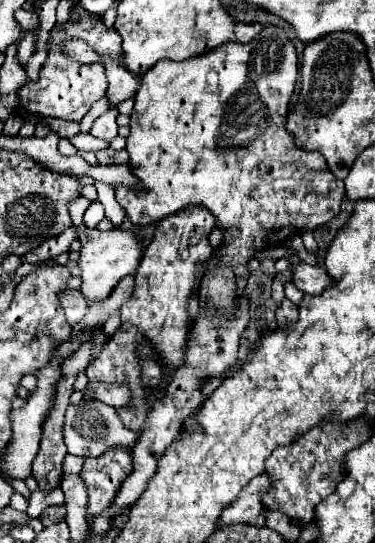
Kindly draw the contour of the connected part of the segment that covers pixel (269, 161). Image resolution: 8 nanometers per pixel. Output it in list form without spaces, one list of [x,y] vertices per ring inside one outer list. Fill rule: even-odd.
[[[264,25],[264,29],[250,41],[250,43],[224,43],[212,51],[206,51],[202,55],[190,57],[186,61],[158,61],[152,69],[148,69],[148,73],[144,73],[140,89],[136,93],[136,103],[132,109],[132,121],[130,121],[130,135],[126,139],[126,149],[130,153],[130,167],[134,171],[134,175],[142,181],[144,193],[138,195],[134,193],[134,189],[126,189],[126,187],[116,187],[116,199],[118,203],[126,209],[128,217],[132,219],[134,225],[148,225],[148,223],[156,223],[166,215],[176,213],[178,209],[184,209],[186,205],[204,205],[208,207],[216,219],[218,219],[218,227],[228,229],[228,237],[222,245],[222,263],[230,265],[236,273],[236,283],[240,287],[240,291],[244,291],[246,281],[248,281],[248,261],[254,259],[254,255],[262,249],[266,249],[272,243],[280,243],[284,239],[290,239],[296,233],[304,233],[310,231],[318,225],[328,223],[338,211],[340,211],[340,203],[344,197],[344,183],[340,179],[336,179],[324,157],[316,151],[306,151],[296,147],[292,135],[288,133],[286,125],[284,125],[284,117],[288,117],[288,109],[290,109],[290,101],[294,97],[294,87],[296,87],[296,79],[298,79],[298,57],[296,57],[296,47],[294,43],[288,39],[286,31],[280,25]]]

